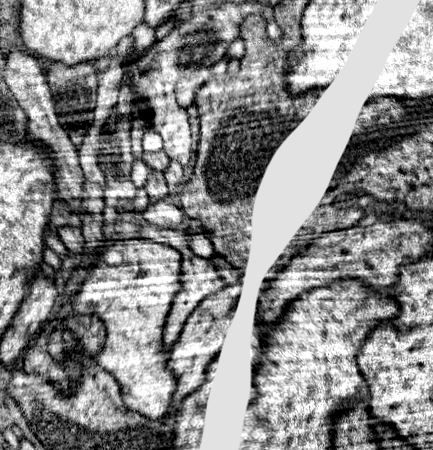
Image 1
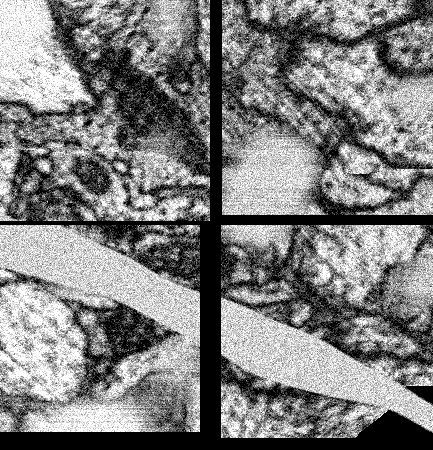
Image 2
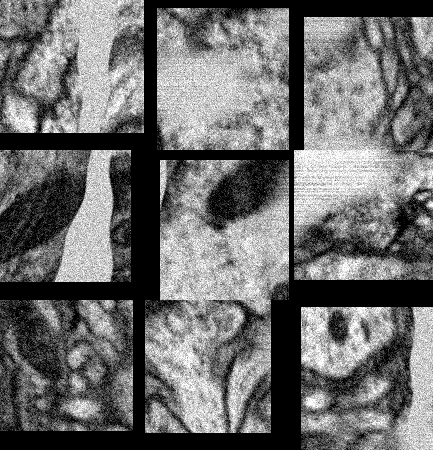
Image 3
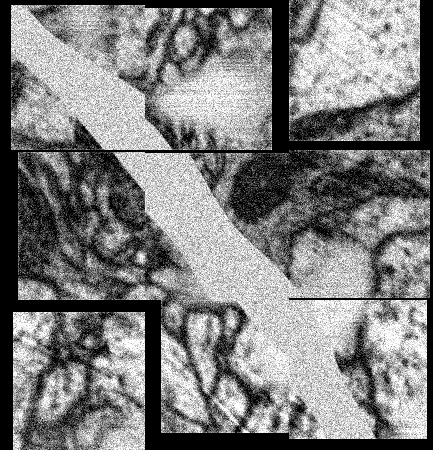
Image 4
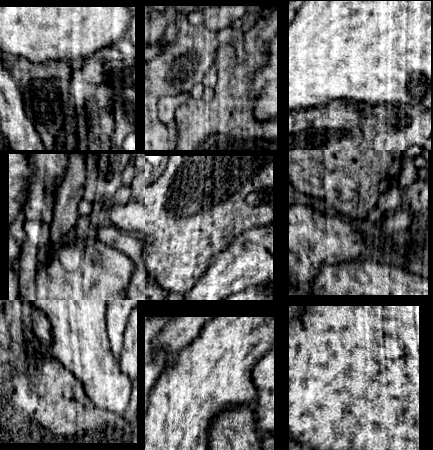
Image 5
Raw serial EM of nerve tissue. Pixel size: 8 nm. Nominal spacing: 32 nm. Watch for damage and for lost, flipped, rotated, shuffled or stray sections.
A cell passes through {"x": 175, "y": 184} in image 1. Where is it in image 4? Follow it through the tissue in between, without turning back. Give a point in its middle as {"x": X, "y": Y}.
{"x": 211, "y": 161}

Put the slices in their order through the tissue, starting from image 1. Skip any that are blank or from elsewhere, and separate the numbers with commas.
1, 5, 2, 3, 4

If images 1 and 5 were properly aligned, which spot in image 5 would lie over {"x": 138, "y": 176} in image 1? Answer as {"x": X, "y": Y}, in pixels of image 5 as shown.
{"x": 127, "y": 175}

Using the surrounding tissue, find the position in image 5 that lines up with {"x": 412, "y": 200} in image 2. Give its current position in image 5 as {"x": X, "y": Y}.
{"x": 110, "y": 374}

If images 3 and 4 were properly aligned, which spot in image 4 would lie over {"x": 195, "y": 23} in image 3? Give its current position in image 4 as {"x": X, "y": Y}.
{"x": 378, "y": 248}

